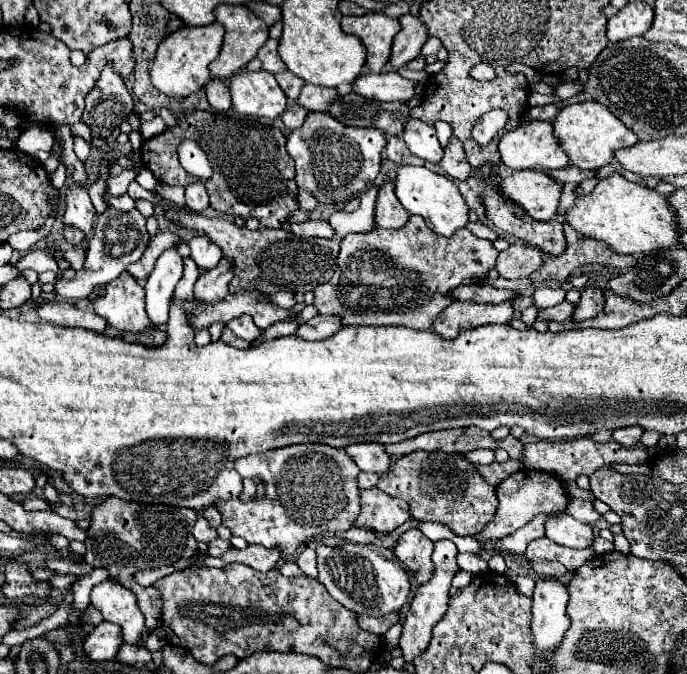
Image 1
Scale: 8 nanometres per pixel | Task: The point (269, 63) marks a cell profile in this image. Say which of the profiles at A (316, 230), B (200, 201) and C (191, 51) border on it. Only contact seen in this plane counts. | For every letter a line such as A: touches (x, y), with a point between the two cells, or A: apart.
A: apart
B: apart
C: apart

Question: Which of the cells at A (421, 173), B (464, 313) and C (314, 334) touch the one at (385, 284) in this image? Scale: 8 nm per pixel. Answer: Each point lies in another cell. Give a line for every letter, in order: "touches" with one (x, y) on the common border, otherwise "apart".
A: touches (433, 230)
B: touches (439, 314)
C: touches (333, 315)

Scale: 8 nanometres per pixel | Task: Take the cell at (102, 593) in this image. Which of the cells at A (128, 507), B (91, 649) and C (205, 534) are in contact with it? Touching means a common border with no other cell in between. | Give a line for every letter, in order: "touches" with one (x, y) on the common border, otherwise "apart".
A: touches (137, 603)
B: touches (117, 625)
C: apart

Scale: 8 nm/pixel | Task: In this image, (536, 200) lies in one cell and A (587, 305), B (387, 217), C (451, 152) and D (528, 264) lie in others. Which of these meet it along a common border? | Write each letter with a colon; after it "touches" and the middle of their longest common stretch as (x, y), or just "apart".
A: apart
B: apart
C: apart
D: apart

